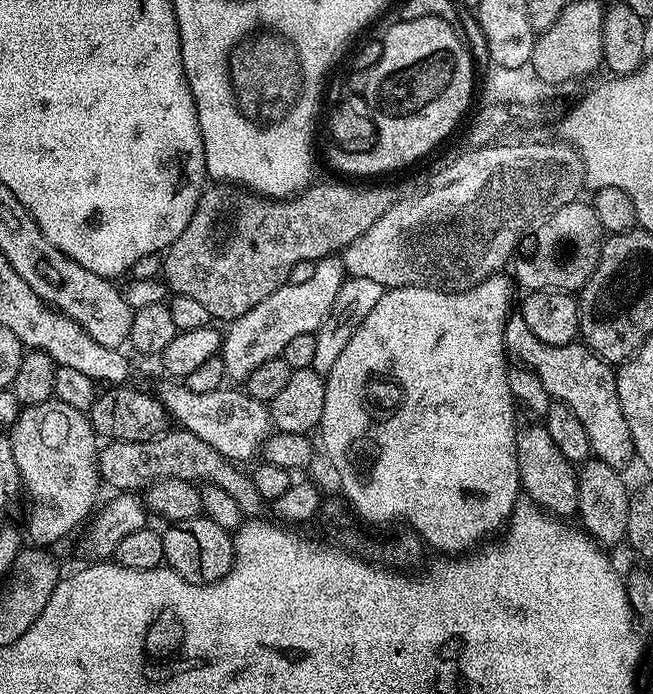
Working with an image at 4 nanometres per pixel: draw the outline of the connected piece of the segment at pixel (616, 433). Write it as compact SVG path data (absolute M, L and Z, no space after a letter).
M519 314L509 315L505 319L504 350L517 365L534 373L555 403L565 404L574 412L578 422L582 422L586 435L590 437L592 456L595 459L606 462L606 466L617 470L624 470L628 463L633 463L636 447L632 441L630 426L626 426L626 414L622 414L622 402L618 402L613 365L594 355L583 342L550 346L534 338L530 326L526 326L526 318Z

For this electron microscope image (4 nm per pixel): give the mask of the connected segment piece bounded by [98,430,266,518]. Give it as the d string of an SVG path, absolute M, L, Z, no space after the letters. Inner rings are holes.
M165 430L153 440L143 440L142 442L126 442L125 440L113 440L105 443L99 449L99 476L106 485L109 484L112 490L116 492L136 492L137 490L147 489L160 480L185 480L197 486L207 486L224 490L230 494L230 498L238 506L238 510L246 518L256 518L261 515L260 512L266 508L266 502L262 494L258 494L258 486L254 486L251 475L239 463L232 463L226 459L213 446L208 446L206 442L196 437L194 434L185 430Z

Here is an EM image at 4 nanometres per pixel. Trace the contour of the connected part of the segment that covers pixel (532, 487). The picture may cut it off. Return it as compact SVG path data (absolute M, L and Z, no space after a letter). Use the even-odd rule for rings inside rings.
M532 422L529 428L521 427L516 434L516 457L518 458L518 474L523 495L537 508L548 513L553 518L575 517L578 506L578 482L576 481L577 469L566 458L562 458L562 450L554 446L554 440L539 423Z

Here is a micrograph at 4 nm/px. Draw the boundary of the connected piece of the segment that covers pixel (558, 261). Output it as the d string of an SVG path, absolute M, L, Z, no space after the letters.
M578 198L574 203L562 206L562 210L544 217L525 235L511 261L511 275L514 280L516 275L525 293L575 293L584 287L590 274L594 274L594 266L598 266L605 239L604 227L598 222L598 214L592 209L591 203L584 201L583 204L583 199Z

